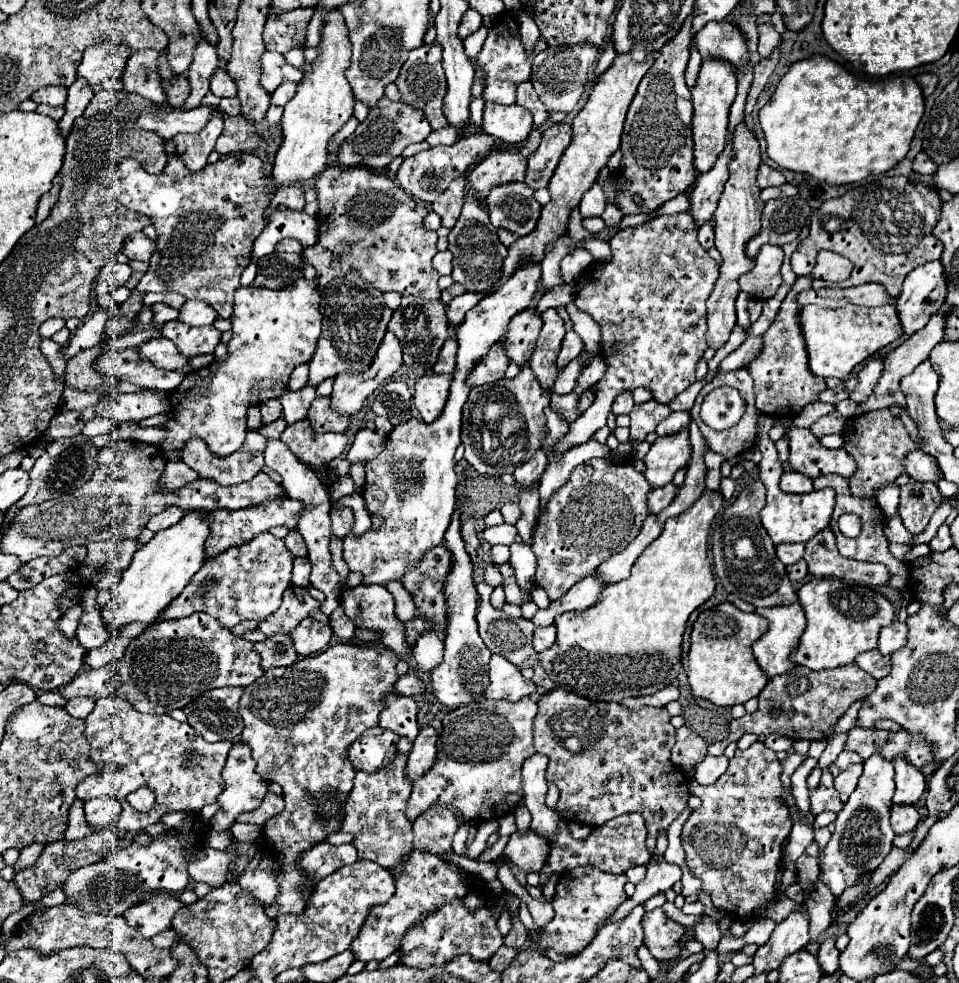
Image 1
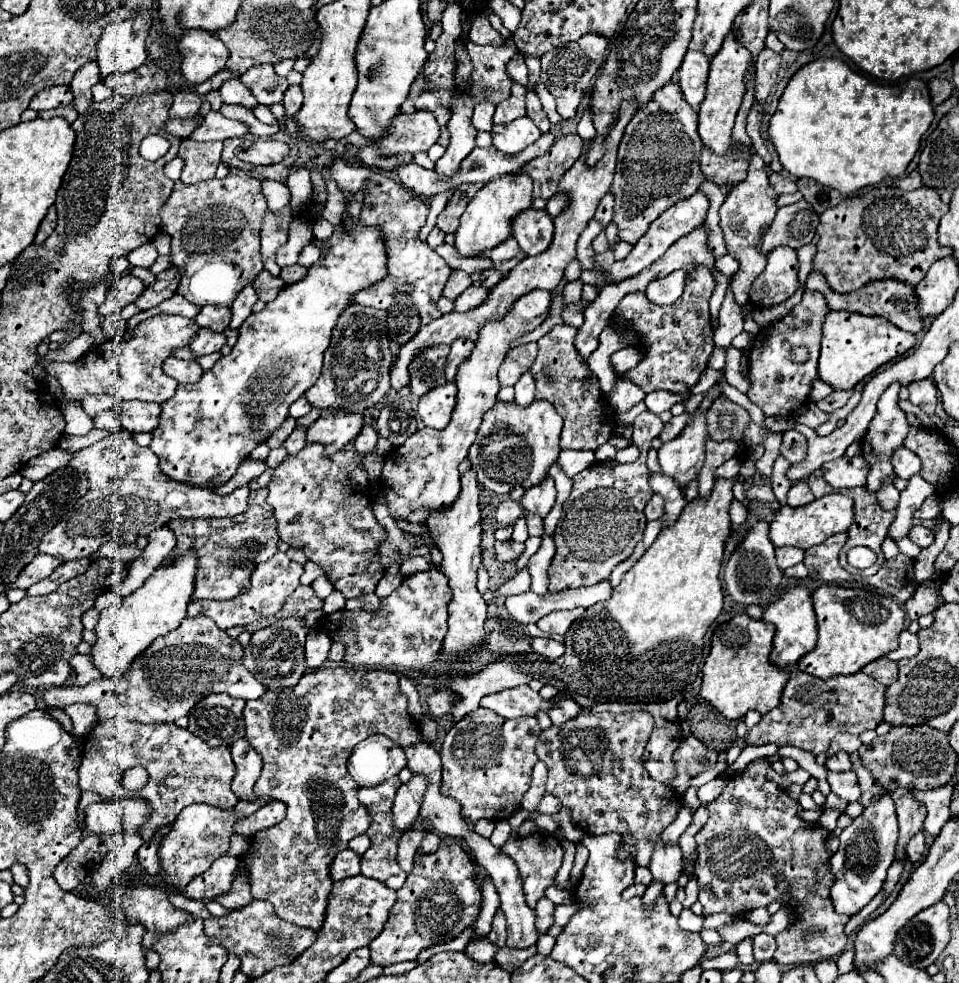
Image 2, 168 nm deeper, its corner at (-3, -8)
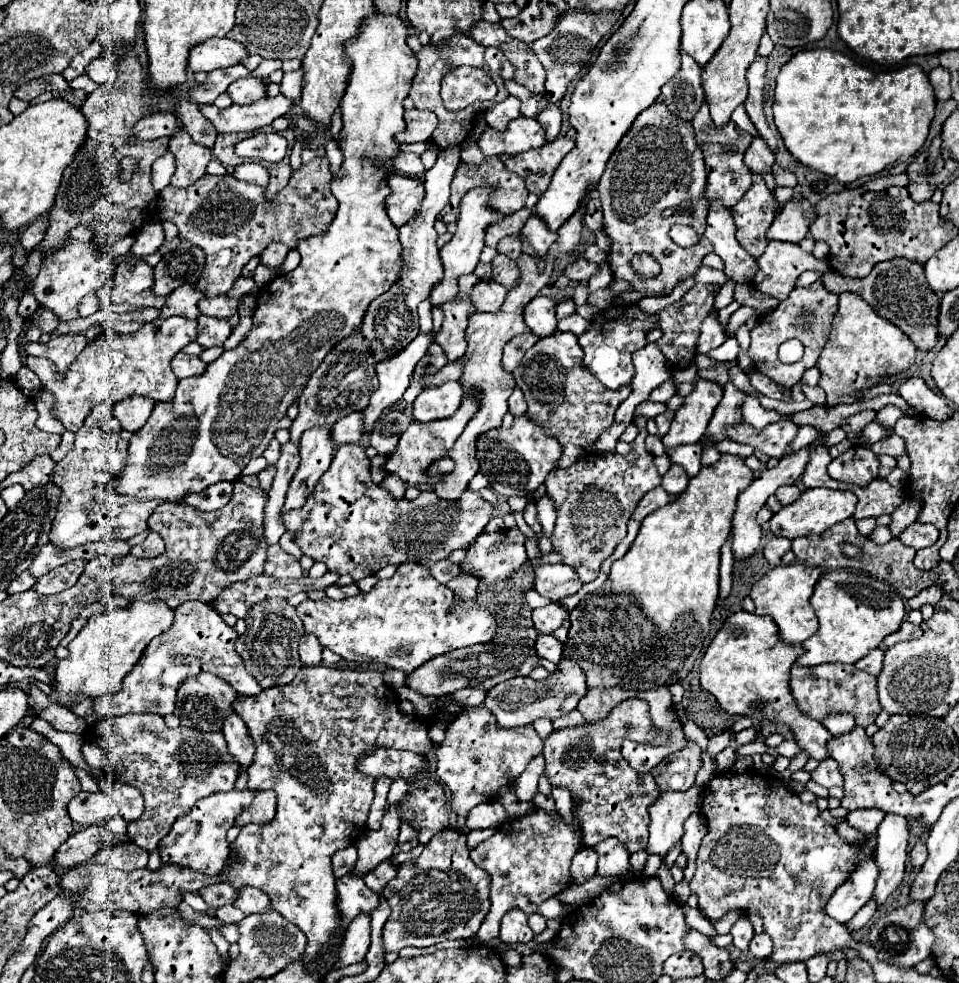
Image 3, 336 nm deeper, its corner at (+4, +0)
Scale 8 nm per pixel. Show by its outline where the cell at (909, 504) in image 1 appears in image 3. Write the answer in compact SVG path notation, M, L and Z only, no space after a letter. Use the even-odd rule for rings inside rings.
M912 523L908 525L900 537L898 537L904 545L910 545L914 549L924 549L926 545L932 545L936 539L938 539L938 529L934 529L934 525L928 525L928 523Z

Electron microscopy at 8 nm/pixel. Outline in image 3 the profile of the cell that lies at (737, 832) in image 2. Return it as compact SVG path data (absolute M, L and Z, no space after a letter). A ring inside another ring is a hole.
M726 771L726 773L718 773L718 775L714 775L712 779L710 779L710 783L704 787L704 791L702 791L702 807L700 807L700 811L702 811L702 815L706 817L706 823L708 823L708 833L706 833L706 837L702 839L702 845L700 845L700 851L698 851L698 861L696 861L696 875L694 875L694 879L690 881L690 891L694 893L694 895L698 895L698 909L710 919L710 921L716 921L716 919L720 919L726 911L730 911L730 909L742 909L742 911L756 911L756 913L760 913L763 919L763 928L764 932L772 937L772 941L774 941L774 949L772 949L772 955L770 955L770 959L774 961L774 963L792 963L792 961L806 961L808 957L814 957L814 955L820 955L820 953L834 953L834 951L840 951L840 949L844 949L844 947L854 947L856 945L856 941L848 935L848 931L846 931L846 927L842 925L842 923L838 923L838 921L834 921L834 919L830 919L828 915L826 915L826 911L824 911L824 905L828 903L828 899L830 899L830 895L834 893L834 889L848 877L848 873L860 863L860 857L866 857L874 847L876 847L876 841L866 841L866 843L862 843L860 845L860 849L858 847L854 847L854 845L850 845L850 843L844 843L838 835L836 835L836 831L834 831L834 827L830 825L830 823L826 823L826 821L822 821L820 819L820 811L818 811L818 807L816 807L816 803L802 803L800 799L798 799L798 795L792 795L784 785L774 785L770 779L766 779L766 777L756 776L756 773L730 773L730 771Z

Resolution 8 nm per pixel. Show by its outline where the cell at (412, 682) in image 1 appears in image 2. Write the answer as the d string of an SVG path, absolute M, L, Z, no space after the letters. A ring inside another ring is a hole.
M437 691L435 695L429 697L429 711L431 711L431 717L441 717L445 715L457 701L461 701L461 697L455 693L447 693L447 691Z

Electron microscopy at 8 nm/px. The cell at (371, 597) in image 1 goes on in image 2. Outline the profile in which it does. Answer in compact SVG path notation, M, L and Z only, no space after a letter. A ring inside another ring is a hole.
M367 593L367 595L361 595L361 597L355 597L355 599L347 599L347 605L345 609L367 609L367 611L375 611L379 609L381 605L381 599L375 595L375 593Z

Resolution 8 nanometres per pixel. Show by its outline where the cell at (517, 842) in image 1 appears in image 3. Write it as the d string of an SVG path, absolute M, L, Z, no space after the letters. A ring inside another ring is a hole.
M536 809L532 815L524 819L500 825L490 839L482 841L470 853L470 859L492 879L490 911L482 921L480 931L476 933L476 941L480 945L488 945L490 941L499 937L500 919L508 909L518 907L530 915L538 909L542 901L554 897L556 893L568 887L568 867L574 853L580 847L580 839L580 833L576 833L572 827L564 823L558 823L558 827L550 827L546 813L540 813L540 809Z

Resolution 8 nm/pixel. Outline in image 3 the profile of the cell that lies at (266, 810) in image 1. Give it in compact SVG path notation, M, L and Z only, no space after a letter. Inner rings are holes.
M258 791L252 805L236 817L236 825L244 827L246 823L268 823L276 815L276 795L274 791Z

